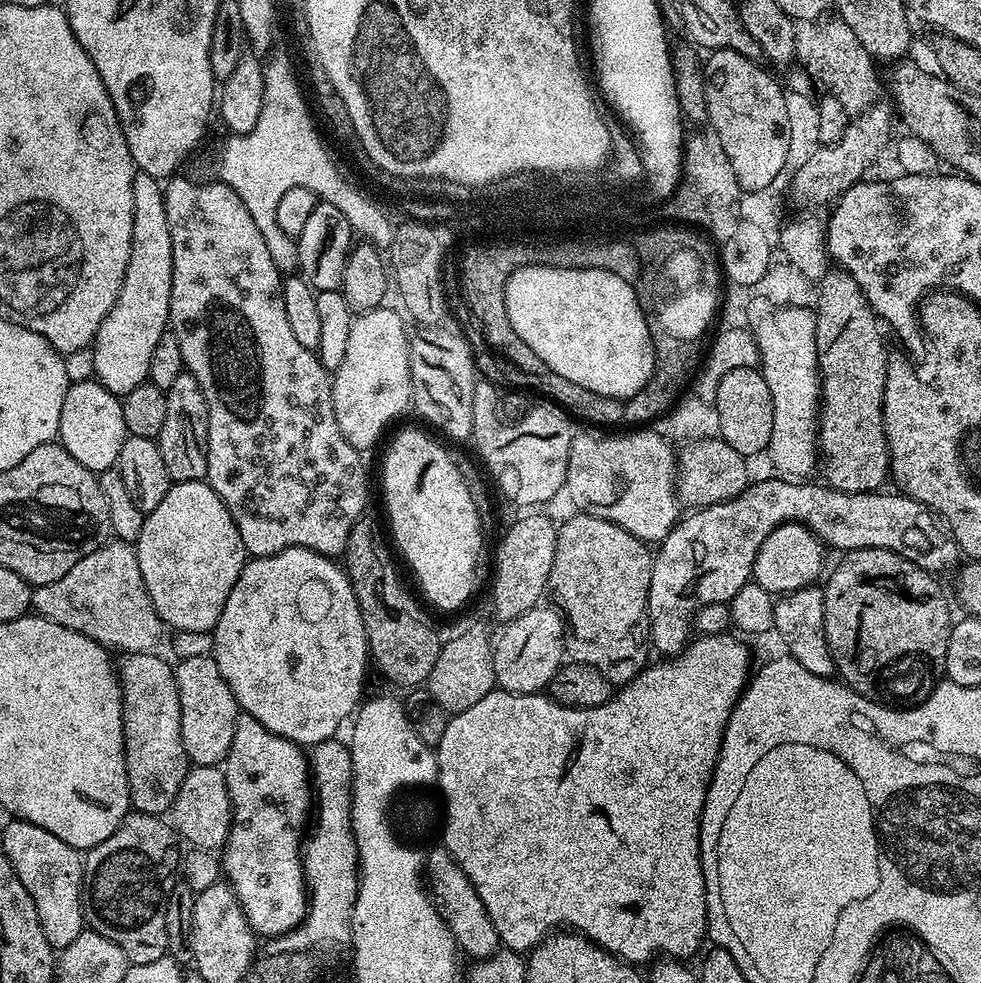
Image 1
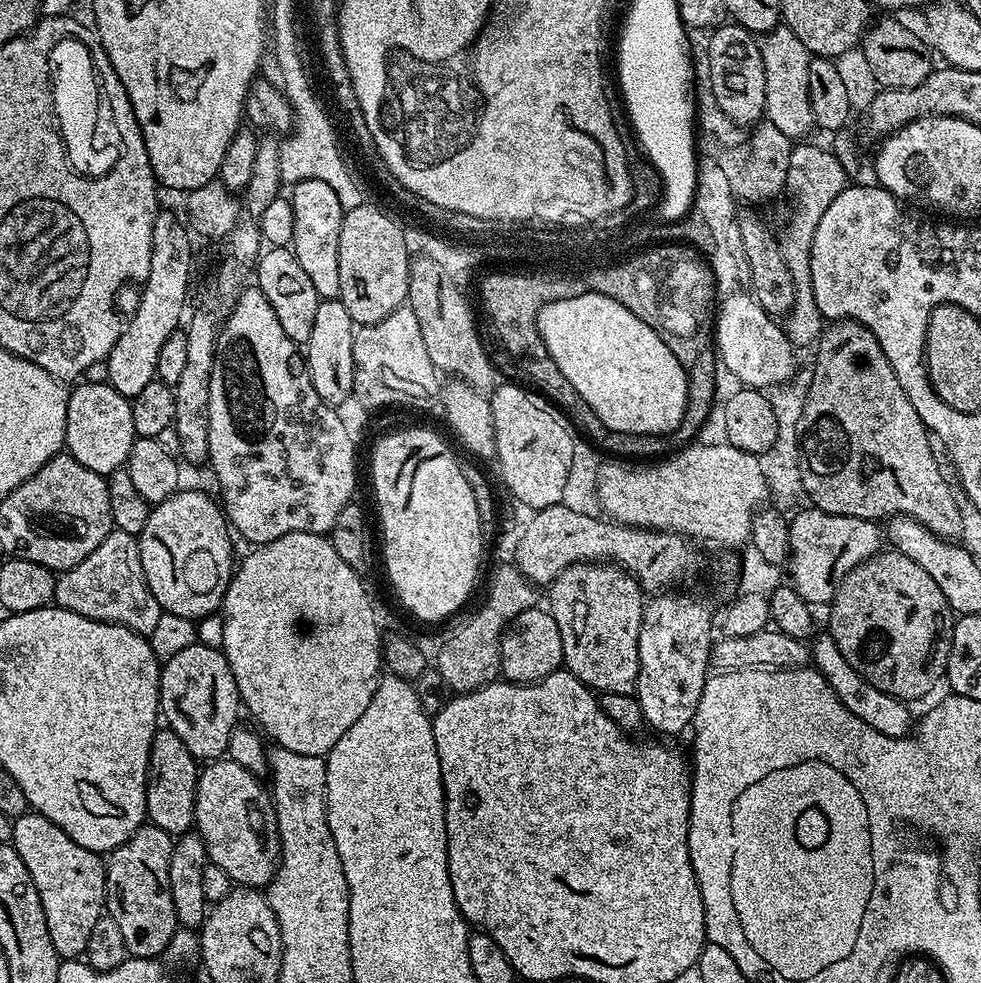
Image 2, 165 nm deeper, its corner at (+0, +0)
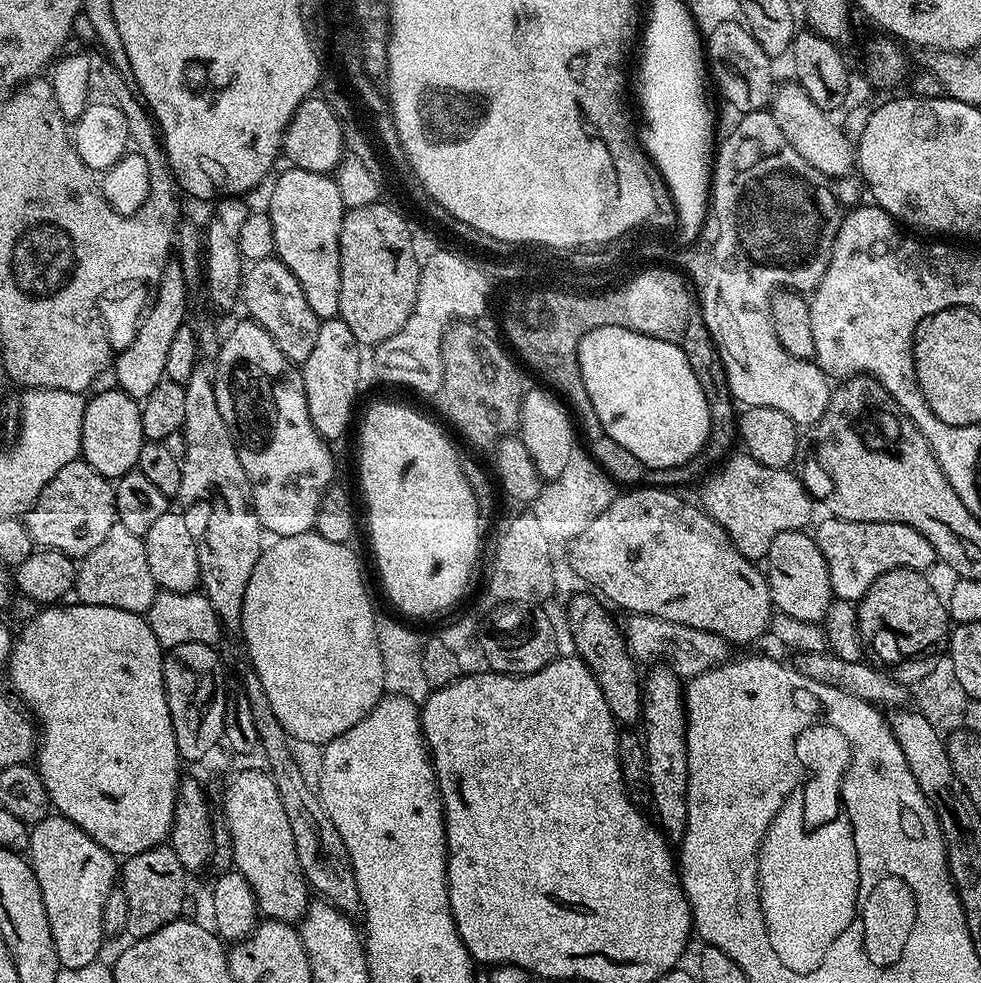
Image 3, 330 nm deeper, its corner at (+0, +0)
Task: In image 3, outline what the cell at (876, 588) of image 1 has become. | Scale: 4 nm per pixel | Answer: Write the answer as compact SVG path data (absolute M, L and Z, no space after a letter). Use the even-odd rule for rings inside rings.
M913 568L890 570L872 583L856 609L865 657L905 686L914 685L930 674L933 661L945 651L950 635L945 601L926 577Z

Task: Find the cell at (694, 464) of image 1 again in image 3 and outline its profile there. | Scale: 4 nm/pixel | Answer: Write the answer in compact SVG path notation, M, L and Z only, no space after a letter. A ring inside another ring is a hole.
M804 530L778 534L778 538L770 542L767 564L766 575L773 609L782 614L790 614L790 618L798 618L802 622L820 624L828 615L828 607L832 605L834 597L830 570L815 539Z

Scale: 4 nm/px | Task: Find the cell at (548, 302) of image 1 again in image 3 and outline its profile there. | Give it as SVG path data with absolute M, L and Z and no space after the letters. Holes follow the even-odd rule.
M598 326L581 338L578 346L578 366L582 370L582 382L586 386L586 394L590 394L590 402L594 405L594 414L598 414L598 422L602 422L602 430L606 430L608 438L634 454L635 458L644 464L645 469L683 468L684 465L696 459L707 446L708 436L712 432L711 408L707 405L706 395L703 393L704 388L698 386L698 378L694 378L694 370L690 370L690 362L686 362L686 354L682 354L682 350L678 346L641 332L626 330L622 326Z

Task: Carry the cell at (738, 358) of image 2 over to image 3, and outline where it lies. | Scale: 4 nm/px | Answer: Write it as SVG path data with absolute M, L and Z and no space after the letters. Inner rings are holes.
M771 111L746 112L733 123L731 134L721 139L715 149L714 167L710 173L710 212L714 220L716 216L716 241L711 241L710 244L712 266L710 279L702 285L702 307L704 309L704 321L710 330L716 349L720 351L724 369L728 375L728 388L732 396L741 405L749 408L766 406L774 410L782 410L782 414L786 414L798 426L804 426L804 424L814 426L822 418L828 400L833 393L833 389L828 388L830 377L821 370L819 364L811 359L800 360L797 357L792 357L782 348L781 342L778 342L778 337L774 334L774 326L771 324L771 300L781 286L801 294L811 293L818 286L822 274L826 274L826 266L830 262L834 238L838 234L838 226L842 219L842 205L839 198L836 197L835 187L830 183L829 177L823 176L818 170L814 170L814 166L810 166L810 162L806 162L806 158L802 158L802 154L798 154L798 150L794 150L794 146L790 146L790 142L786 142L786 134L782 134L782 130L778 130L778 122L774 122Z

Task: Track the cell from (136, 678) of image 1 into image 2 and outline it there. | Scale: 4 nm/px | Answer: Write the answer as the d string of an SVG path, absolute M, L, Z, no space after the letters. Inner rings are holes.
M171 730L157 731L152 739L146 786L147 819L151 827L166 830L169 836L179 838L193 831L196 822L196 778L198 761L186 750L186 742Z

